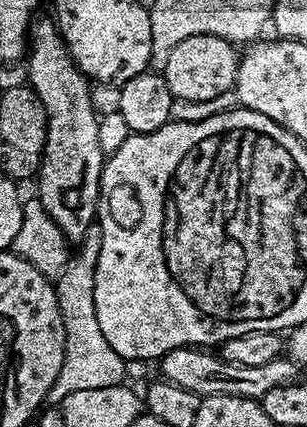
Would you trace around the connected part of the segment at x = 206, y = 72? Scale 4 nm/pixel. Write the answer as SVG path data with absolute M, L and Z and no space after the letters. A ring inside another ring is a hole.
M199 34L198 37L186 38L179 42L171 54L167 57L167 64L164 68L163 75L167 86L171 90L174 101L181 102L186 100L189 104L209 104L212 100L220 98L224 92L232 93L237 83L237 62L239 52L232 43L217 36L208 36Z

